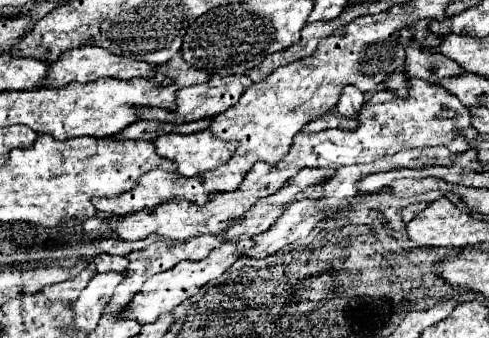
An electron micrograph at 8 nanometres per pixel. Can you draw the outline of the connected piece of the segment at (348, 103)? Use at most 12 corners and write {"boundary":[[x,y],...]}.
{"boundary":[[345,86],[337,112],[357,116],[365,98],[355,86]]}

